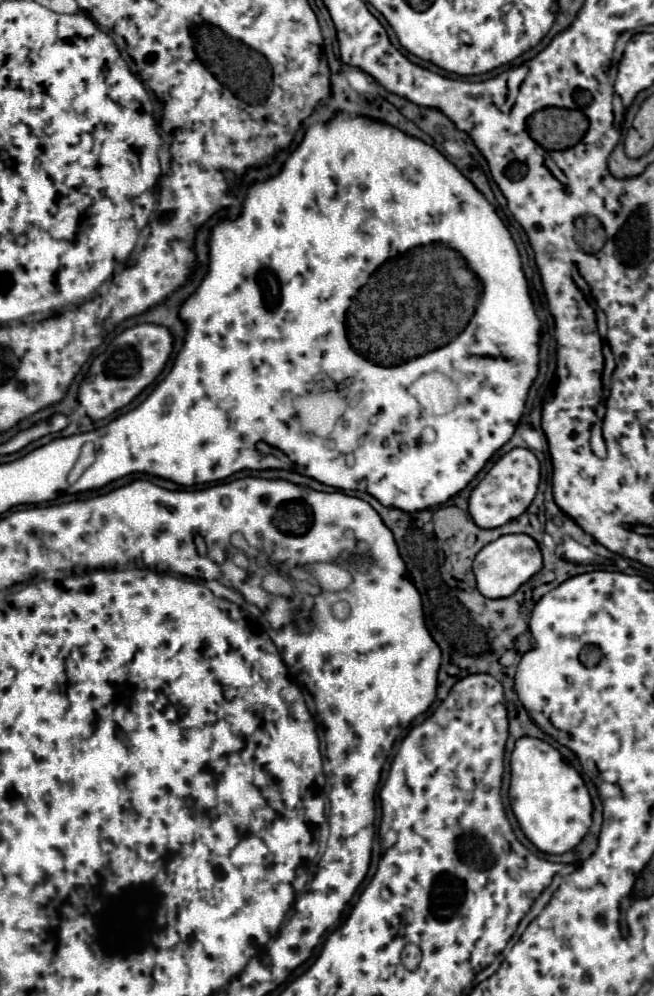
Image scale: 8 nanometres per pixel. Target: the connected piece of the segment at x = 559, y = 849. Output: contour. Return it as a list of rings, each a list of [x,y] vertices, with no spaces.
[[[520,737],[516,741],[510,757],[510,805],[512,811],[524,831],[524,835],[536,845],[536,849],[544,851],[544,853],[566,853],[570,849],[574,849],[582,837],[588,833],[590,825],[592,825],[592,801],[588,795],[588,789],[580,777],[580,773],[570,767],[568,763],[564,763],[562,755],[548,745],[542,739],[532,739],[532,737]]]

